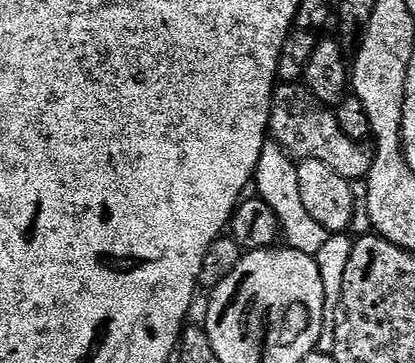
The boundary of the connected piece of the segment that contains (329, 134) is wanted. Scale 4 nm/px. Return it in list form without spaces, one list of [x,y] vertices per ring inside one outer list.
[[[280,84],[272,91],[272,111],[268,121],[271,141],[277,142],[293,159],[313,158],[349,180],[367,179],[372,167],[371,149],[364,142],[355,142],[338,128],[335,113],[320,103],[303,84]]]

